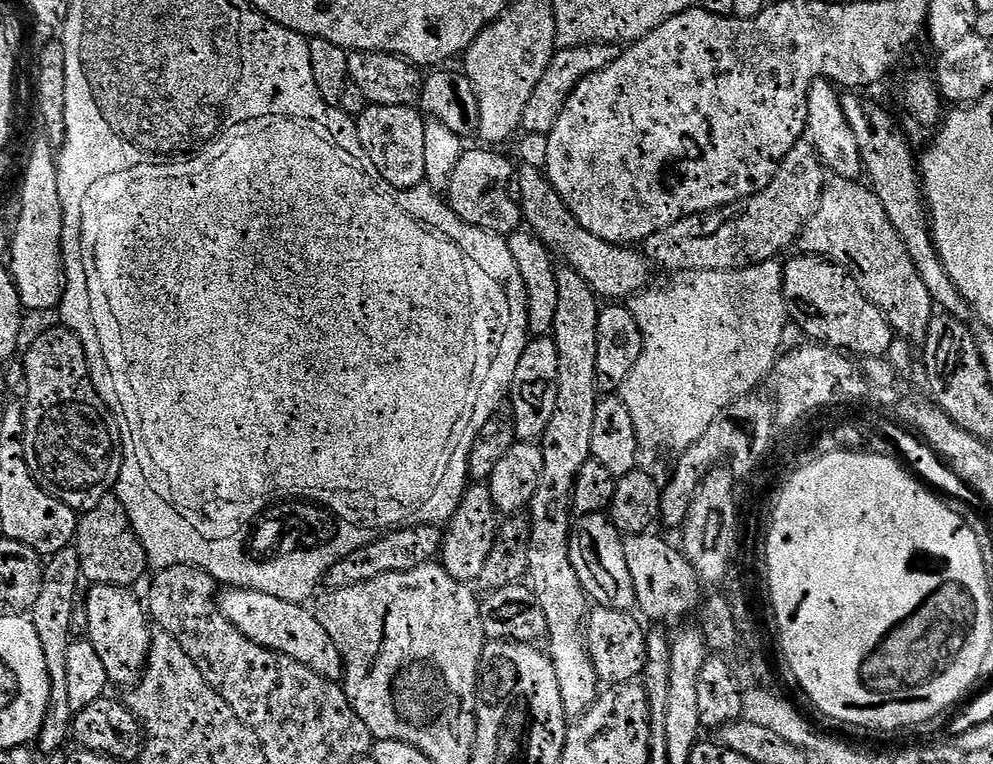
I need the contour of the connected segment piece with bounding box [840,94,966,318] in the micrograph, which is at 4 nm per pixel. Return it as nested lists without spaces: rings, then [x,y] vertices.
[[[844,94],[841,95],[842,110],[846,114],[846,120],[850,122],[850,126],[854,130],[854,138],[858,138],[858,146],[860,147],[860,157],[864,160],[864,170],[867,179],[872,179],[874,191],[877,198],[882,202],[882,206],[886,210],[886,214],[890,218],[890,222],[894,226],[894,230],[898,230],[898,234],[902,238],[902,242],[906,246],[906,250],[910,254],[910,258],[914,262],[914,266],[918,270],[918,274],[922,274],[922,282],[926,282],[926,290],[930,290],[933,301],[937,305],[940,304],[948,312],[953,312],[953,317],[960,318],[966,309],[966,301],[956,288],[955,282],[949,278],[944,270],[944,264],[940,261],[940,254],[936,251],[935,243],[932,239],[930,231],[930,220],[926,215],[926,204],[922,199],[922,184],[918,179],[918,160],[912,157],[912,152],[908,149],[908,140],[900,133],[900,128],[896,125],[896,120],[883,108],[880,104],[871,104],[868,100],[863,100],[860,94]]]

